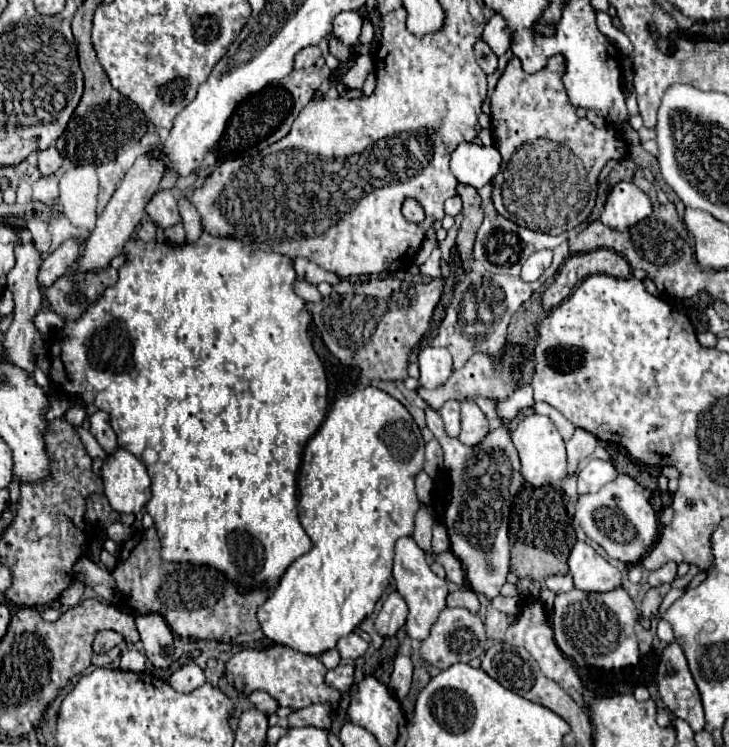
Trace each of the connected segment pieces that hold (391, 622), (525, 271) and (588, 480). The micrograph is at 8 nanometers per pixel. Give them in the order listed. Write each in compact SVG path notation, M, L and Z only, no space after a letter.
M392 591L382 605L382 611L378 613L376 631L384 637L396 635L396 631L406 623L406 615L408 615L406 601L400 597L398 591Z
M542 249L536 251L528 257L528 261L520 267L518 275L510 275L510 277L522 277L522 281L536 281L552 263L552 251L550 249Z
M592 459L586 463L586 467L578 473L578 493L596 493L600 491L606 483L614 481L618 477L618 471L610 461L602 459Z

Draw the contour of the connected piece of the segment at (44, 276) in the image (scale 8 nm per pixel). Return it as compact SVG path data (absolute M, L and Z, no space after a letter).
M66 239L54 253L50 253L40 267L38 283L40 287L50 287L56 279L60 279L68 267L72 267L78 261L80 253L80 239Z

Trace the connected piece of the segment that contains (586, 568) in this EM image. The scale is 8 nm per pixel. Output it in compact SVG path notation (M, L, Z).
M576 541L568 555L570 575L574 577L574 585L584 591L612 591L620 587L622 575L610 565L604 557L600 557L588 543Z

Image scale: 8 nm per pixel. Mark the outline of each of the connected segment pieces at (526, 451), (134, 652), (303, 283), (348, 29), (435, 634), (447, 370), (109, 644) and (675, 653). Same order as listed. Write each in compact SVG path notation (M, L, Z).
M530 415L518 423L516 431L512 433L514 447L518 449L522 461L522 475L534 487L546 487L558 483L566 475L566 449L564 441L554 427L554 423L544 415Z
M128 647L128 649L124 649L124 653L122 653L120 669L122 669L122 671L144 671L144 663L146 663L146 657L140 653L140 649Z
M298 277L294 283L294 291L298 297L302 297L304 301L318 301L322 299L322 295L318 293L318 289L314 285L310 285L304 277Z
M342 11L334 17L334 27L332 27L332 37L342 41L344 45L354 45L360 37L362 29L362 19L356 11Z
M444 609L438 617L438 621L434 623L428 639L422 641L420 645L420 657L430 663L436 665L438 669L448 669L454 663L468 663L474 657L480 657L484 653L484 645L486 645L486 627L484 621L478 615L472 615L466 609Z
M426 347L420 357L420 383L426 389L440 387L452 375L452 355L442 347Z
M98 631L94 637L94 643L92 643L92 649L94 649L94 653L104 653L122 641L124 641L124 637L116 631Z
M670 643L662 651L656 679L658 693L664 705L672 711L672 715L684 719L692 727L692 731L702 731L706 721L700 691L692 679L684 651L678 643Z

